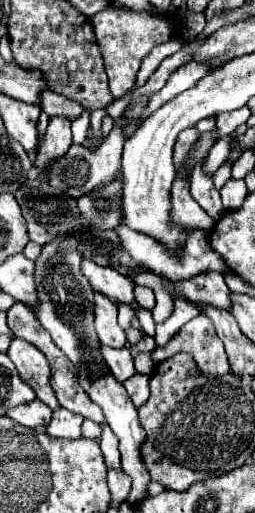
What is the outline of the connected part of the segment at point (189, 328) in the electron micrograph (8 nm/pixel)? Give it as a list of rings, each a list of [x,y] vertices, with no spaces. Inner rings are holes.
[[[200,312],[196,318],[186,322],[164,348],[156,346],[152,352],[152,360],[164,362],[178,352],[190,354],[196,362],[198,374],[206,378],[208,376],[220,378],[230,372],[230,362],[224,352],[222,340],[216,336],[214,324],[204,312]]]

